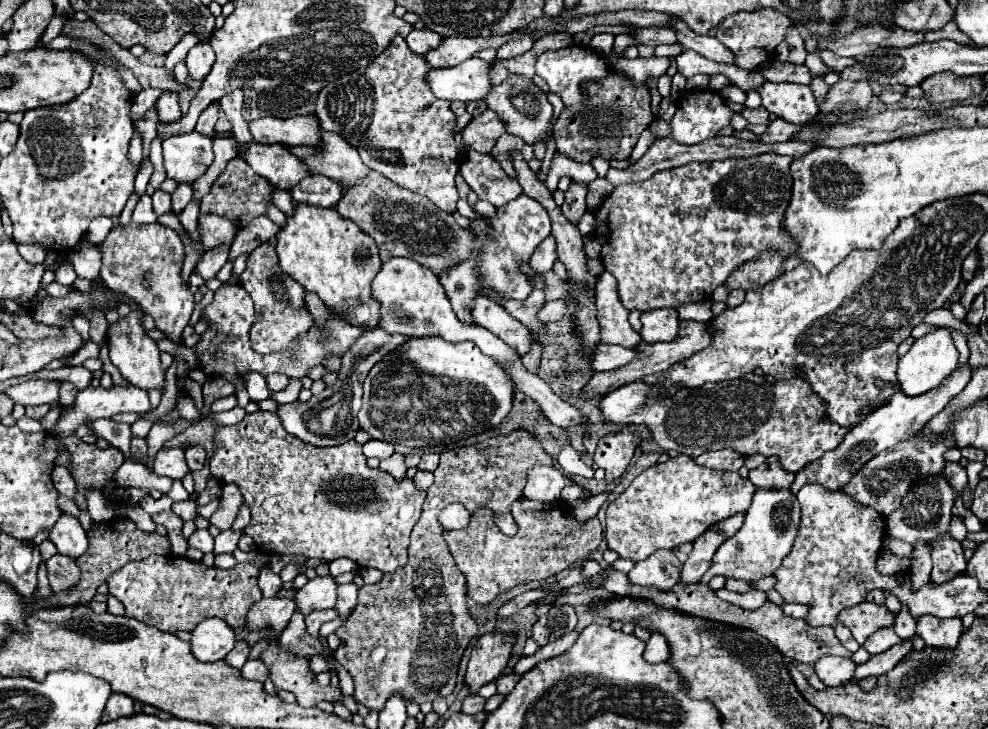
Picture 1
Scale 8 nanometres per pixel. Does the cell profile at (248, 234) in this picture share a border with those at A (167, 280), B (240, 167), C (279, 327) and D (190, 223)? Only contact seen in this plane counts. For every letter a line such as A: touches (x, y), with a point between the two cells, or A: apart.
A: apart
B: touches (250, 220)
C: touches (258, 246)
D: apart

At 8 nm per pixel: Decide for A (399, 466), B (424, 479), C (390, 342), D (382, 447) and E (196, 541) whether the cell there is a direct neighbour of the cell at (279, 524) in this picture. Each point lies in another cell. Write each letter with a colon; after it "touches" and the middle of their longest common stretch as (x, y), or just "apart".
A: touches (390, 474)
B: touches (418, 487)
C: touches (306, 441)
D: touches (362, 452)
E: apart

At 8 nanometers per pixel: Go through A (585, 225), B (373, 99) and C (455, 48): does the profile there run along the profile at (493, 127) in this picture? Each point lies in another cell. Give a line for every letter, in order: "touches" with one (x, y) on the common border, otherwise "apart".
A: apart
B: touches (463, 141)
C: apart

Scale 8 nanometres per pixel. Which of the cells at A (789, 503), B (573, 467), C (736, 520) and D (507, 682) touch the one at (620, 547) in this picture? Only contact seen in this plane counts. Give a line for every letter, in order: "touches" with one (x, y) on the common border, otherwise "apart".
A: touches (751, 500)
B: apart
C: touches (730, 516)
D: apart

